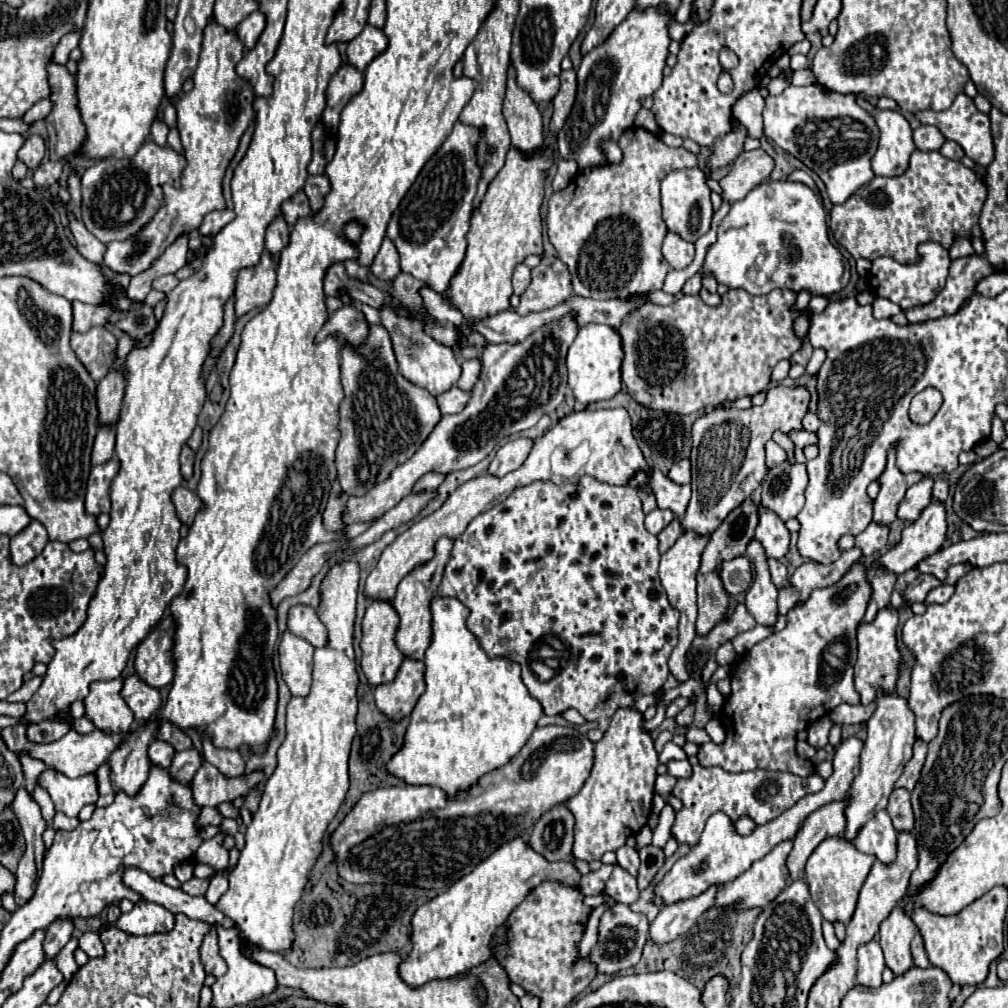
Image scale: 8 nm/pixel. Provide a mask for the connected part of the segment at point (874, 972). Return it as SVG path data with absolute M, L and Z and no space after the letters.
M869 941L859 947L857 951L857 983L863 987L879 987L881 973L885 969L883 951L877 941Z

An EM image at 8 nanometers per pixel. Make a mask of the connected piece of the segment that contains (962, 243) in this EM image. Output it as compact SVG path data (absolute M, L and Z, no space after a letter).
M957 237L955 241L953 241L953 247L949 249L949 257L955 261L955 259L959 259L959 257L969 257L969 255L973 255L975 251L973 251L973 245L971 245L971 241L969 239L961 239L961 237Z

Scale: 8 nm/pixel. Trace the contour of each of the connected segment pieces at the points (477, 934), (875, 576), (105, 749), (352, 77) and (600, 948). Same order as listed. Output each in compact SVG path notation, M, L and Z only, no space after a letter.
M523 839L499 847L485 863L479 863L469 875L453 883L445 893L423 903L413 919L409 933L409 951L399 963L399 977L413 989L433 979L451 979L491 959L491 941L509 913L541 881L551 879L565 885L579 885L581 873L571 861L547 861L535 853Z
M873 569L873 571L871 571L871 575L869 575L871 599L869 599L865 617L863 617L865 621L873 619L873 615L875 615L881 607L887 607L887 605L889 605L895 579L897 579L897 577L895 577L893 573L889 573L889 571L885 571L885 569Z
M13 725L13 727L5 727L1 729L1 737L7 745L9 751L13 753L27 753L33 759L41 759L49 769L55 769L67 777L81 777L81 775L89 775L93 773L113 751L115 747L121 743L121 739L125 735L105 735L103 731L93 731L89 735L79 735L73 729L63 735L59 741L53 743L35 743L27 737L27 725Z
M343 65L331 79L327 91L327 107L323 111L323 121L329 129L337 131L343 107L363 89L363 73L355 65Z
M615 905L613 909L607 909L601 917L599 925L599 941L591 949L591 959L599 965L599 973L615 975L621 969L629 969L639 963L641 951L645 947L649 935L649 921L643 913L635 913L629 909L629 905Z

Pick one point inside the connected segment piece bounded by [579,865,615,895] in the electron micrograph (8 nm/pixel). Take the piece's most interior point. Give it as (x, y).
(593, 883)

